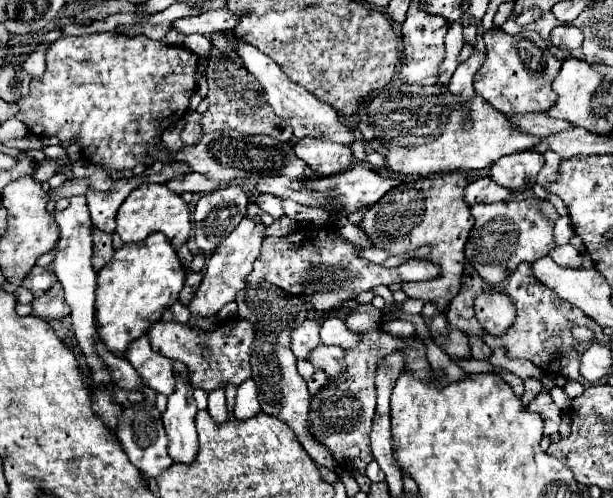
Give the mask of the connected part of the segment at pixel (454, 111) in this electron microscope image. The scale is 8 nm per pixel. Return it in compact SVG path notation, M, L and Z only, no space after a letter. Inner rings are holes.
M398 86L396 90L382 90L376 94L368 104L368 116L374 126L378 126L378 140L384 142L386 154L386 168L396 174L438 174L438 172L460 172L460 170L482 170L492 166L496 160L508 154L532 150L540 144L540 136L532 136L526 132L516 132L512 124L508 124L502 112L496 112L482 96L468 100L464 106L470 112L472 126L468 128L462 122L462 104L450 92L432 94L422 90L422 94L414 90L404 90ZM400 118L400 134L398 134L398 120Z

